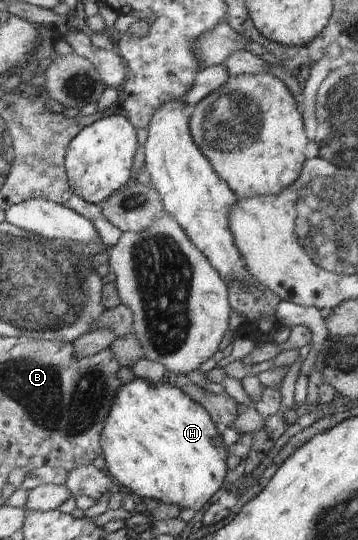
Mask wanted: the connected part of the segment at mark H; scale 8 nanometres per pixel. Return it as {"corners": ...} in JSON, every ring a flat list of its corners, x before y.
{"corners":[[136,378,122,384,105,419,100,441,111,476,117,478,120,487,137,501,153,499,177,504,181,510,191,508,198,511,225,484,228,450,223,443,221,428,211,420,201,404,191,400,168,380,154,385]]}

